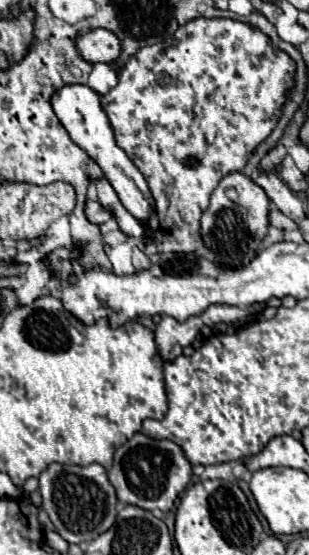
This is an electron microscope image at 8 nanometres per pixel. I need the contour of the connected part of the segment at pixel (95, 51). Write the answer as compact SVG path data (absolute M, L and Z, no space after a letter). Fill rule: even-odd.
M96 28L96 30L82 34L76 40L76 48L82 54L82 58L90 64L96 64L96 62L112 64L120 56L118 38L104 28Z

